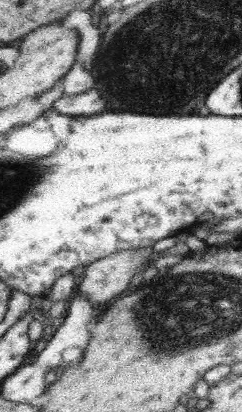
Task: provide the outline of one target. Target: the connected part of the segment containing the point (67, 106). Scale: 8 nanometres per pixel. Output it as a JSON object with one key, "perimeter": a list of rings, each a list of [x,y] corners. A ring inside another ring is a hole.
{"perimeter":[[[93,88],[82,92],[82,94],[74,94],[74,96],[61,96],[54,100],[51,108],[58,114],[66,116],[92,116],[92,114],[100,114],[102,110],[106,110],[104,100],[98,96],[98,91]]]}

